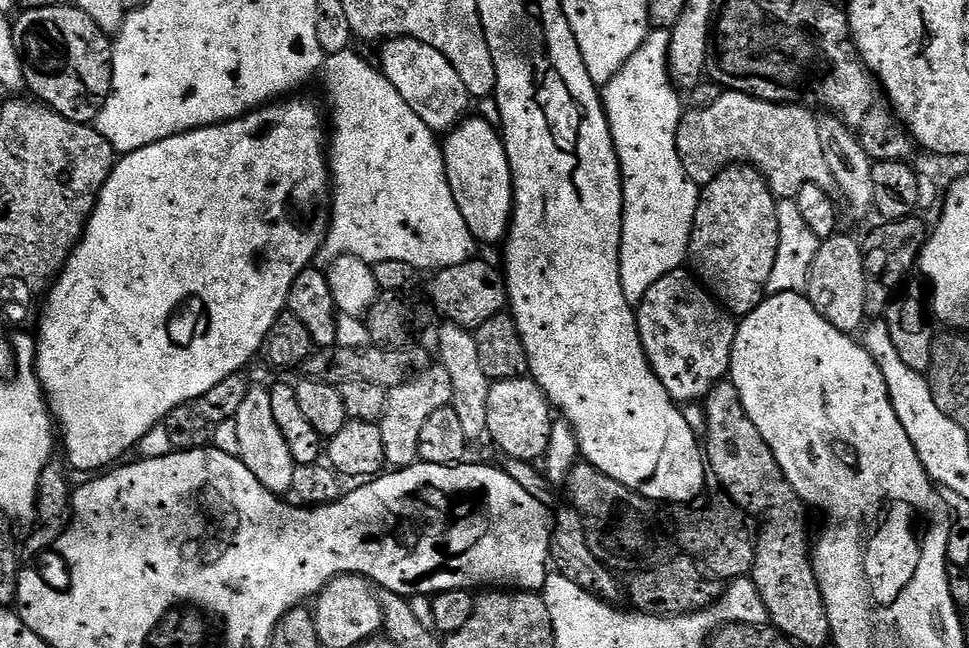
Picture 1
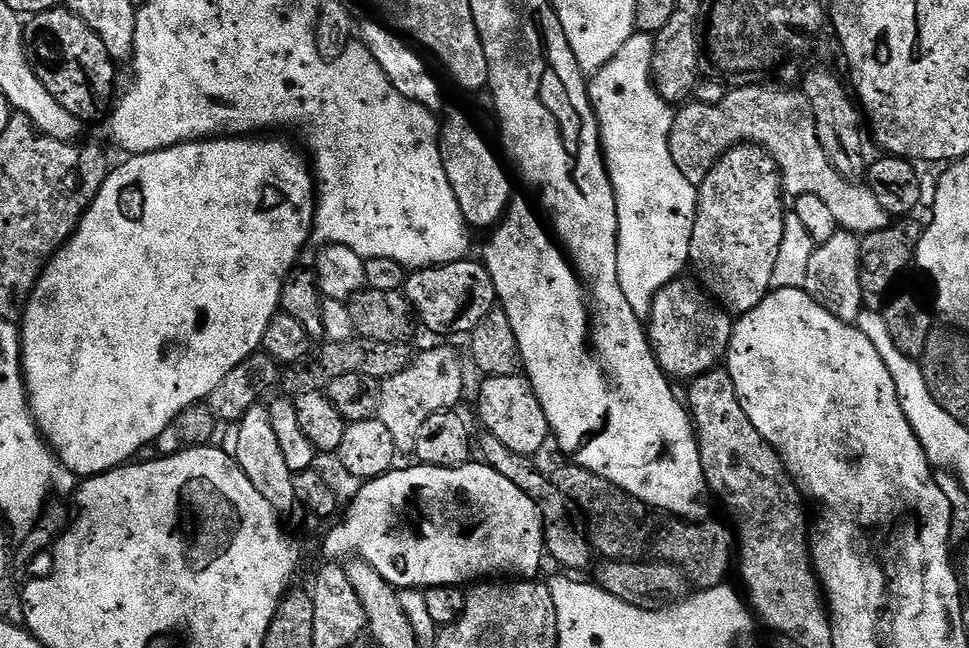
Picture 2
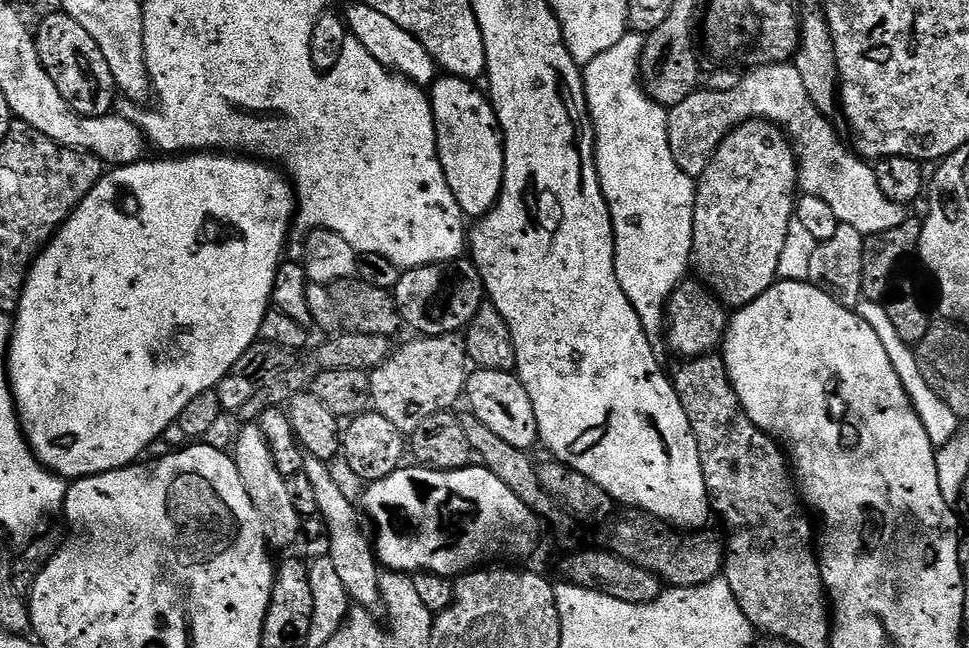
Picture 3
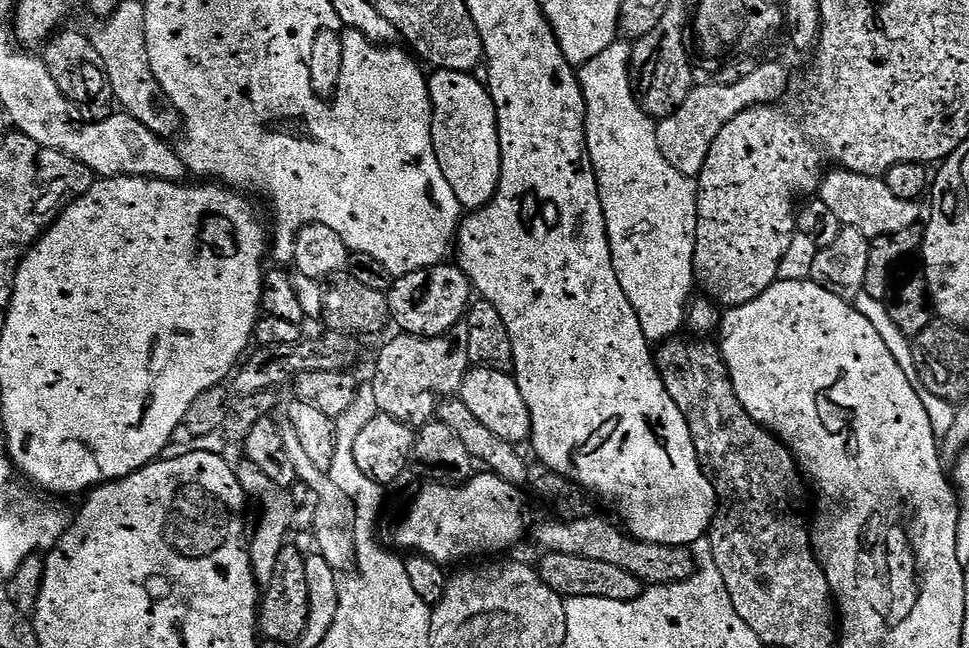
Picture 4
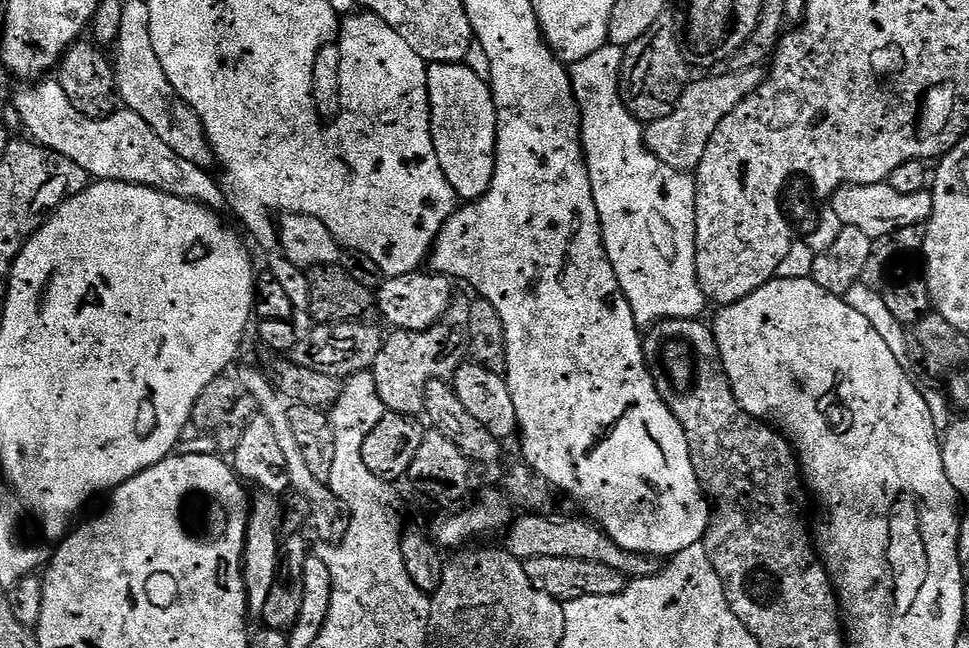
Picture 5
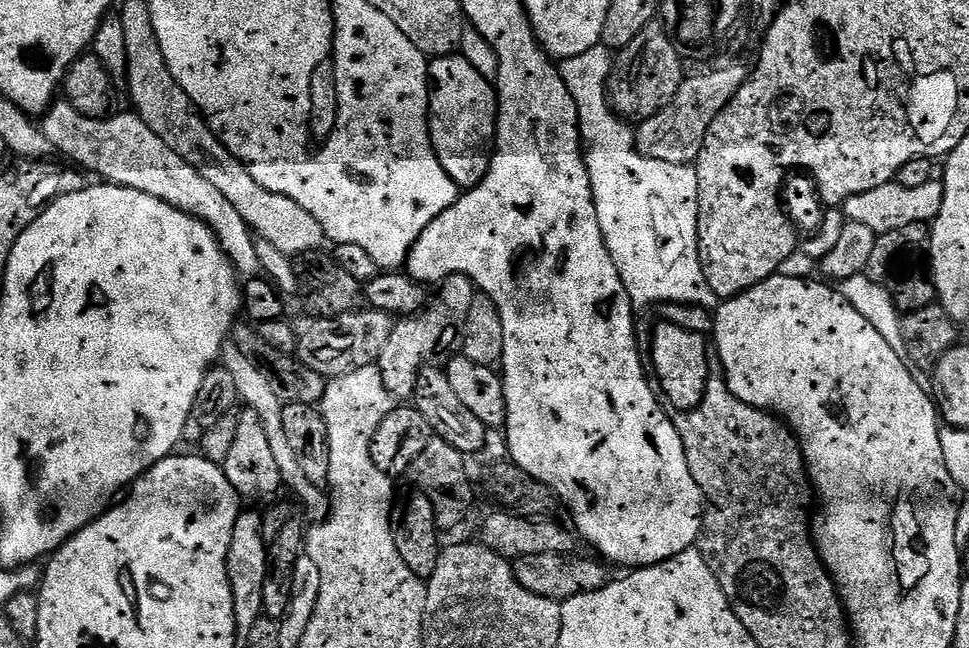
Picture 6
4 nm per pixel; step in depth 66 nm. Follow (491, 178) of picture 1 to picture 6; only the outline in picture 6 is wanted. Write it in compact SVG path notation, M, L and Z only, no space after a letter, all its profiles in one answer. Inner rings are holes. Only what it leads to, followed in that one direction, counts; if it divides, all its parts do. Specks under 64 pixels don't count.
M453 54L437 56L429 63L428 82L428 133L434 154L438 162L442 162L442 170L450 174L457 189L467 190L478 186L488 173L489 145L496 134L496 90L493 81L482 78L482 74L478 74L478 70L474 70L474 66L470 66L464 56Z

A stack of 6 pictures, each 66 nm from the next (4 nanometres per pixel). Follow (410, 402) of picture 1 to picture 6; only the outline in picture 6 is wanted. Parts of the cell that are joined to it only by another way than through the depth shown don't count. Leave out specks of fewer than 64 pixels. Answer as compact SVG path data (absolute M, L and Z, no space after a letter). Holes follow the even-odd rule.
M454 274L441 280L435 292L436 297L432 296L415 315L405 315L393 323L393 333L383 347L378 367L386 390L394 398L411 397L421 370L429 365L443 365L461 351L466 318L470 318L470 302L474 302L478 289L470 277Z

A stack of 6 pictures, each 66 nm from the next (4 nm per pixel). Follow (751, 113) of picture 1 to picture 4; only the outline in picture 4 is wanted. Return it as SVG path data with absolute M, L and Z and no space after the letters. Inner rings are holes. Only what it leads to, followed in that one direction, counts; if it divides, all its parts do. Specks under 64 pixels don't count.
M759 64L753 67L742 82L726 85L719 82L693 87L691 94L674 110L674 114L663 117L657 123L656 137L658 150L662 150L662 158L674 166L684 176L699 177L702 166L706 162L706 154L710 154L710 146L714 146L714 138L718 138L718 130L730 122L730 118L738 118L748 108L757 104L776 102L781 99L784 87L788 84L788 72L780 64ZM839 166L831 170L833 172L828 177L825 175L819 181L818 198L826 202L827 208L834 213L834 218L838 218L843 227L862 230L864 236L871 238L882 234L898 234L898 230L906 230L906 226L921 223L921 205L914 200L895 197L881 177L854 174Z

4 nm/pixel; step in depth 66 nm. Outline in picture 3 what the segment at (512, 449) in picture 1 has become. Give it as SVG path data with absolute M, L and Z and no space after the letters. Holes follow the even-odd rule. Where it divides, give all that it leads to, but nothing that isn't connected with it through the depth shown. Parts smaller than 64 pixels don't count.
M476 368L469 371L466 385L466 401L470 407L471 415L487 426L498 438L505 440L509 446L528 452L537 447L540 431L538 418L534 418L534 402L530 402L530 394L526 394L526 386L522 386L520 377L515 371L486 370Z

